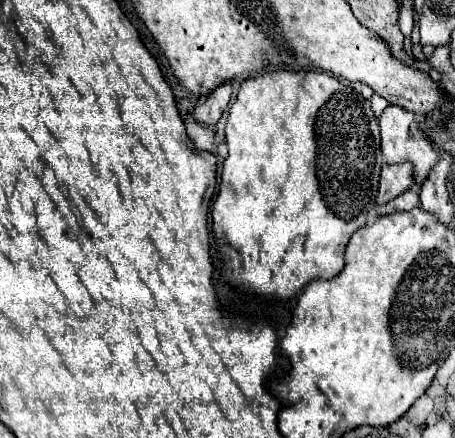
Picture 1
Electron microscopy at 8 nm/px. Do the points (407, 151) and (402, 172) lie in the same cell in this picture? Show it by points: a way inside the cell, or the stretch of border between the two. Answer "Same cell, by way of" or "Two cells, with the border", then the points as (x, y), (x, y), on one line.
Two cells, with the border (385, 162), (392, 164), (401, 163), (402, 161), (410, 161), (410, 163), (412, 163), (412, 165), (414, 166), (415, 188)

